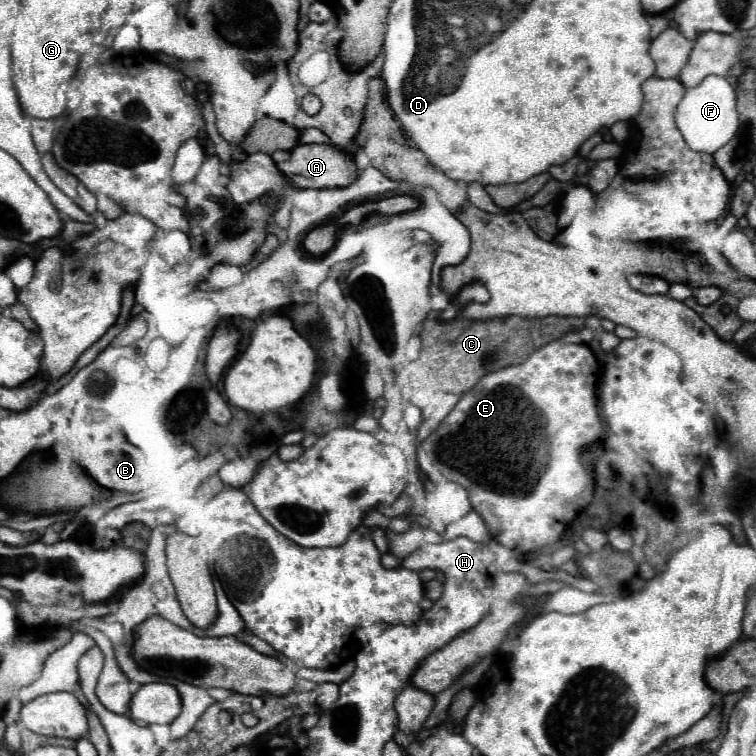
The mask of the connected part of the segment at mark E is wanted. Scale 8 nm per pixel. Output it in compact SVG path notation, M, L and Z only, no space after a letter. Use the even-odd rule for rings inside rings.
M551 341L545 347L537 349L525 363L521 365L511 365L505 367L501 371L489 373L485 375L469 393L465 393L461 397L461 401L455 405L455 409L445 417L445 421L437 427L437 431L433 431L425 441L421 441L421 445L417 447L417 465L421 469L421 475L427 477L429 481L433 481L435 485L445 483L445 481L453 481L465 487L465 491L469 493L471 505L473 509L483 517L483 521L487 523L487 529L491 533L491 537L509 549L519 549L521 553L529 553L535 551L539 547L551 545L555 541L559 541L559 537L563 535L563 531L567 529L567 525L575 519L575 515L585 509L591 499L593 499L593 477L583 469L583 465L579 463L579 451L587 445L591 445L593 441L603 437L603 427L599 421L599 411L597 411L597 399L595 399L595 381L597 381L597 361L593 351L579 343L579 345L569 345L563 341Z

